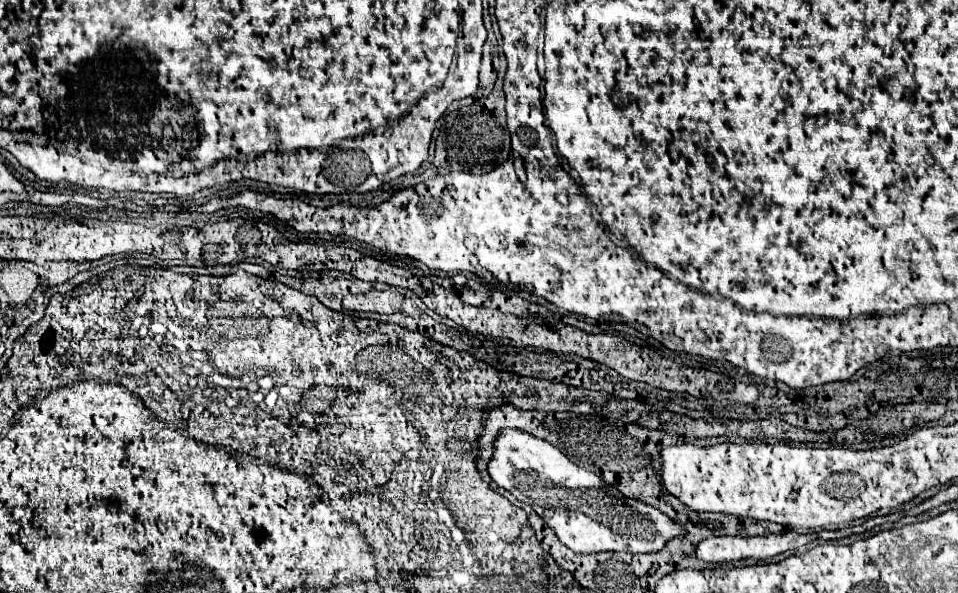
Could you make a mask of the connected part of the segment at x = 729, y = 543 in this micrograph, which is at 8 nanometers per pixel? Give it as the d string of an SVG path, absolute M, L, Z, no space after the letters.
M795 531L783 535L761 535L761 537L709 537L695 549L697 557L705 563L729 563L739 559L767 559L789 549L797 549L809 543L809 535Z

